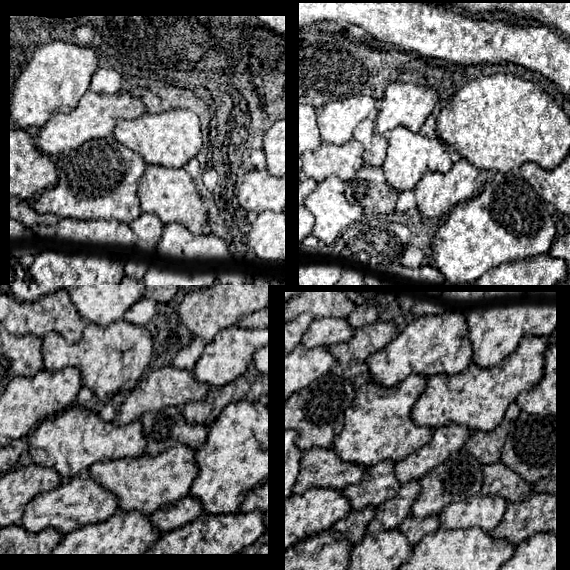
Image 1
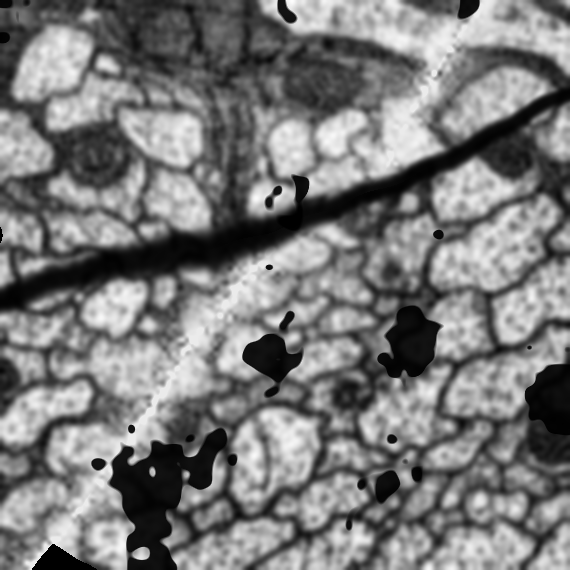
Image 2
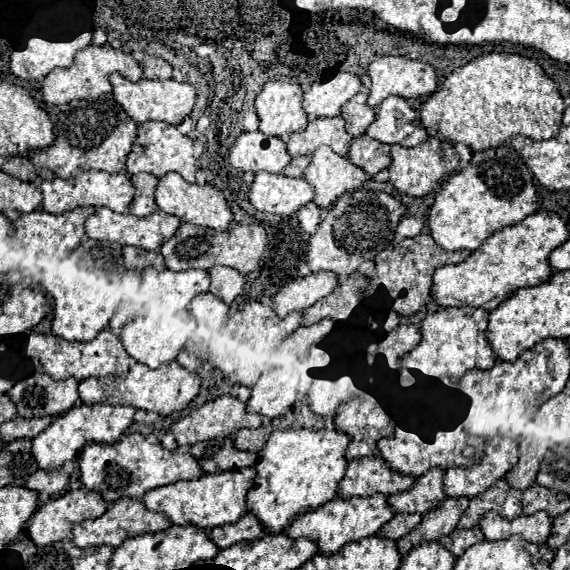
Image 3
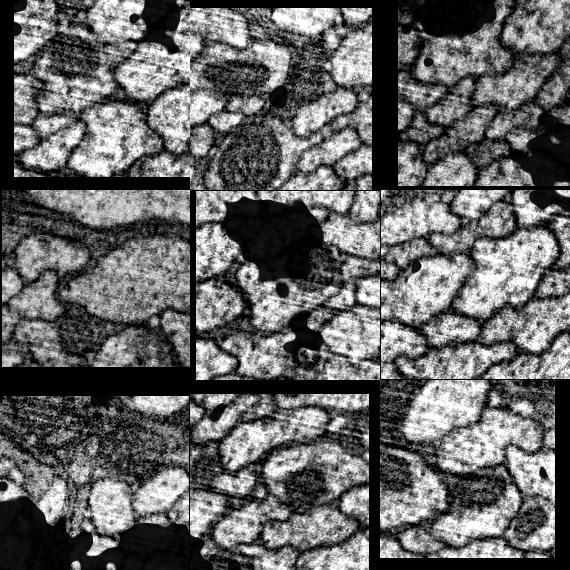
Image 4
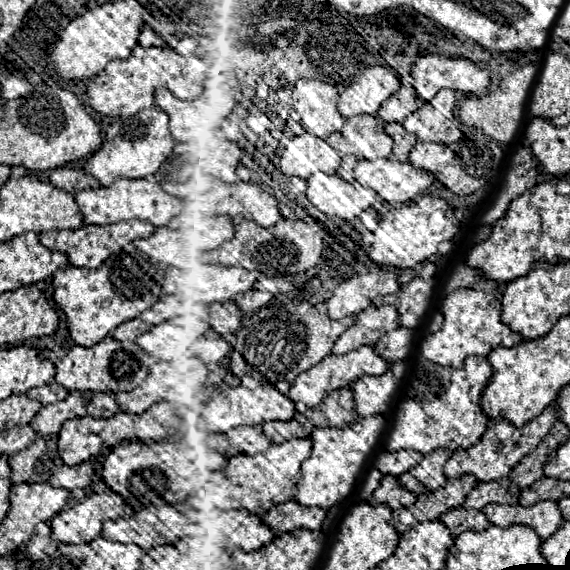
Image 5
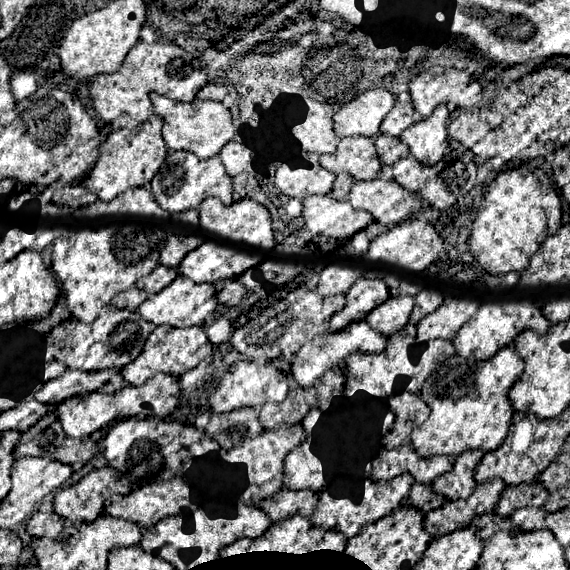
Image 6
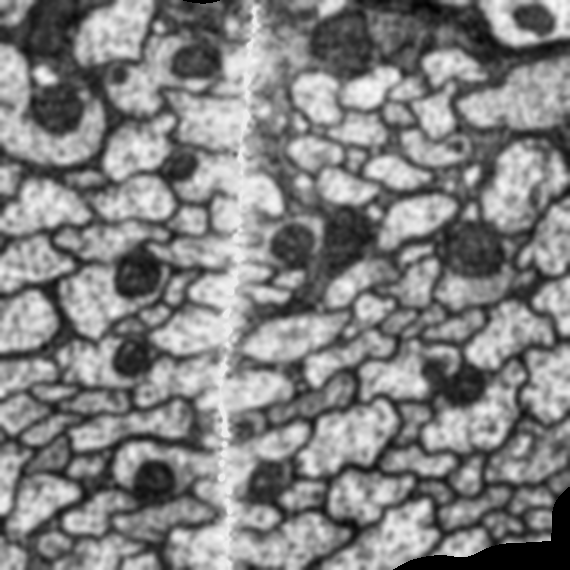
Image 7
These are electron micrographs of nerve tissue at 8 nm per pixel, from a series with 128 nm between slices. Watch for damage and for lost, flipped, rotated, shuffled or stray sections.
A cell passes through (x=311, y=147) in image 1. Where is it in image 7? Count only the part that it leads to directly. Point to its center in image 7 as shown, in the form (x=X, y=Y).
(x=315, y=94)

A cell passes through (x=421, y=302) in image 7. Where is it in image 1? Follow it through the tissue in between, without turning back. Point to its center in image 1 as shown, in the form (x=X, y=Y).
(x=323, y=298)

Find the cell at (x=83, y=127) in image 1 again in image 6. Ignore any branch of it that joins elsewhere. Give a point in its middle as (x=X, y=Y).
(x=125, y=100)

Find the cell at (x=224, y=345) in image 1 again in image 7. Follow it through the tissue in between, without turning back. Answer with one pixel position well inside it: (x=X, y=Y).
(x=318, y=368)

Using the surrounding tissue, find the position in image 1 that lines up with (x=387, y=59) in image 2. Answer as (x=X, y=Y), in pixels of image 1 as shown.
(x=398, y=49)

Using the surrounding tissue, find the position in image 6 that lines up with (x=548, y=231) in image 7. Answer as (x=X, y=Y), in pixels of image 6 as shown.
(x=544, y=272)

